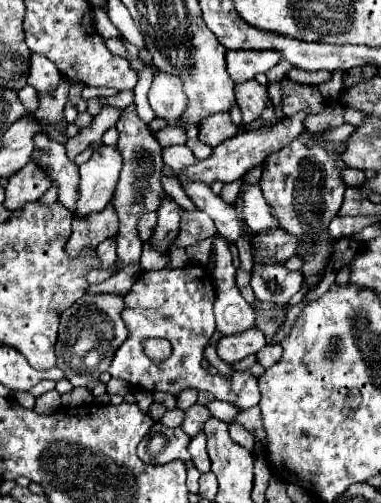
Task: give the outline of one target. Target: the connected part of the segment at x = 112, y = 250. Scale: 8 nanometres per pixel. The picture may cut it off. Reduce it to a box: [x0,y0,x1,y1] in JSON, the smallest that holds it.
[96,237,116,269]

